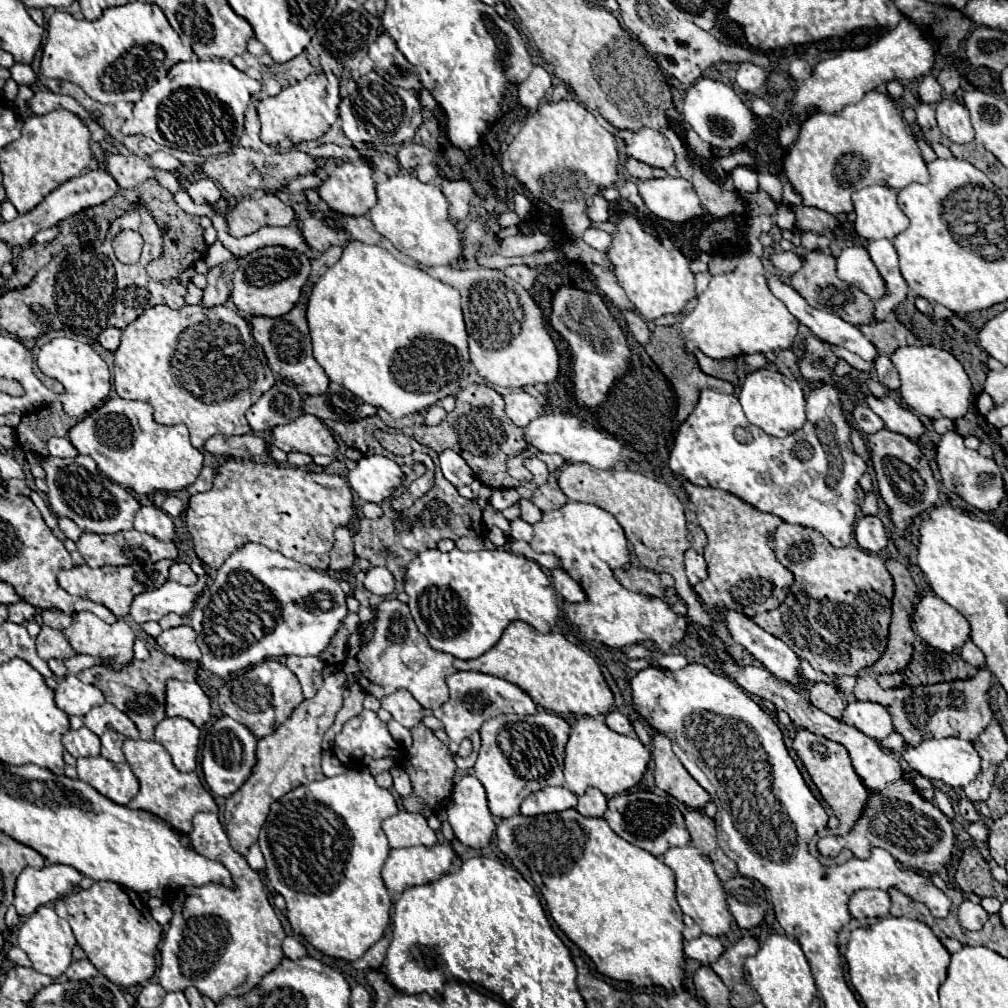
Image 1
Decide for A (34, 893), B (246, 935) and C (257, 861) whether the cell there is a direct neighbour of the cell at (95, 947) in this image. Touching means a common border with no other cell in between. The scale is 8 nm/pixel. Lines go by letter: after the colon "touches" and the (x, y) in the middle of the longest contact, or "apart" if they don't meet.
A: touches (65, 894)
B: touches (161, 939)
C: apart

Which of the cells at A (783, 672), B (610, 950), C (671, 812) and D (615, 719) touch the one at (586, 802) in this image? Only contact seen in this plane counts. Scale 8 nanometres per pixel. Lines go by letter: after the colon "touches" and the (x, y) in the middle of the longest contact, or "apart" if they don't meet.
A: apart
B: touches (587, 815)
C: touches (606, 808)
D: apart

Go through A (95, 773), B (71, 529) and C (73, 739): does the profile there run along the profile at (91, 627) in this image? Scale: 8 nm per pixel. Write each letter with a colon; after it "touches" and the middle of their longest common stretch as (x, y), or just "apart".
A: apart
B: apart
C: apart

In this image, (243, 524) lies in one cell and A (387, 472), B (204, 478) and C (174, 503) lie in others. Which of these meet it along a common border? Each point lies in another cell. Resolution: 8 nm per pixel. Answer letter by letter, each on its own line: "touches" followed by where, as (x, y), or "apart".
A: touches (349, 487)
B: touches (207, 489)
C: touches (186, 507)

